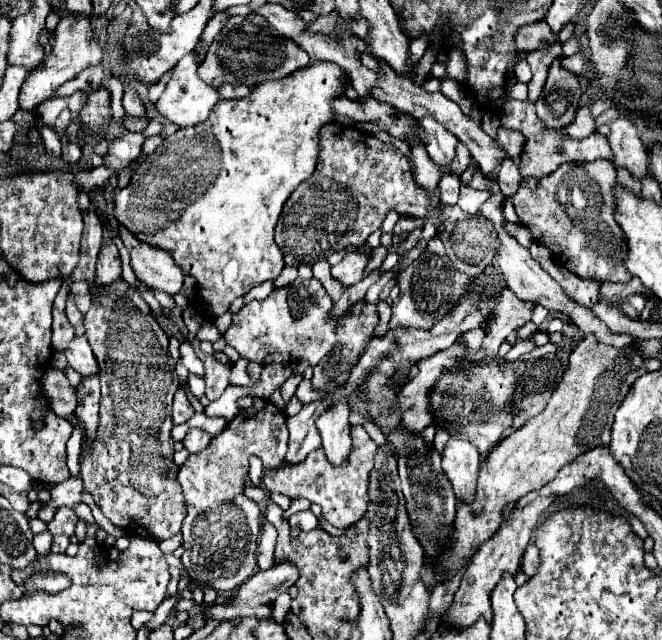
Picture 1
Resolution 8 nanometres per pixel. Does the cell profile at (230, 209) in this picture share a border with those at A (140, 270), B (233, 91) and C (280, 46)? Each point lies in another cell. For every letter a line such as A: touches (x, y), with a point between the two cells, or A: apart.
A: touches (154, 246)
B: touches (238, 98)
C: touches (283, 76)

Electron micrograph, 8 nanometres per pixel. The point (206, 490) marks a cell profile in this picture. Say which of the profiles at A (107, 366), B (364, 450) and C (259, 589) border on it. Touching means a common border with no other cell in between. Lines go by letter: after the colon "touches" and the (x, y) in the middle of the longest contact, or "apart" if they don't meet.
A: touches (183, 497)
B: touches (274, 468)
C: touches (243, 584)

